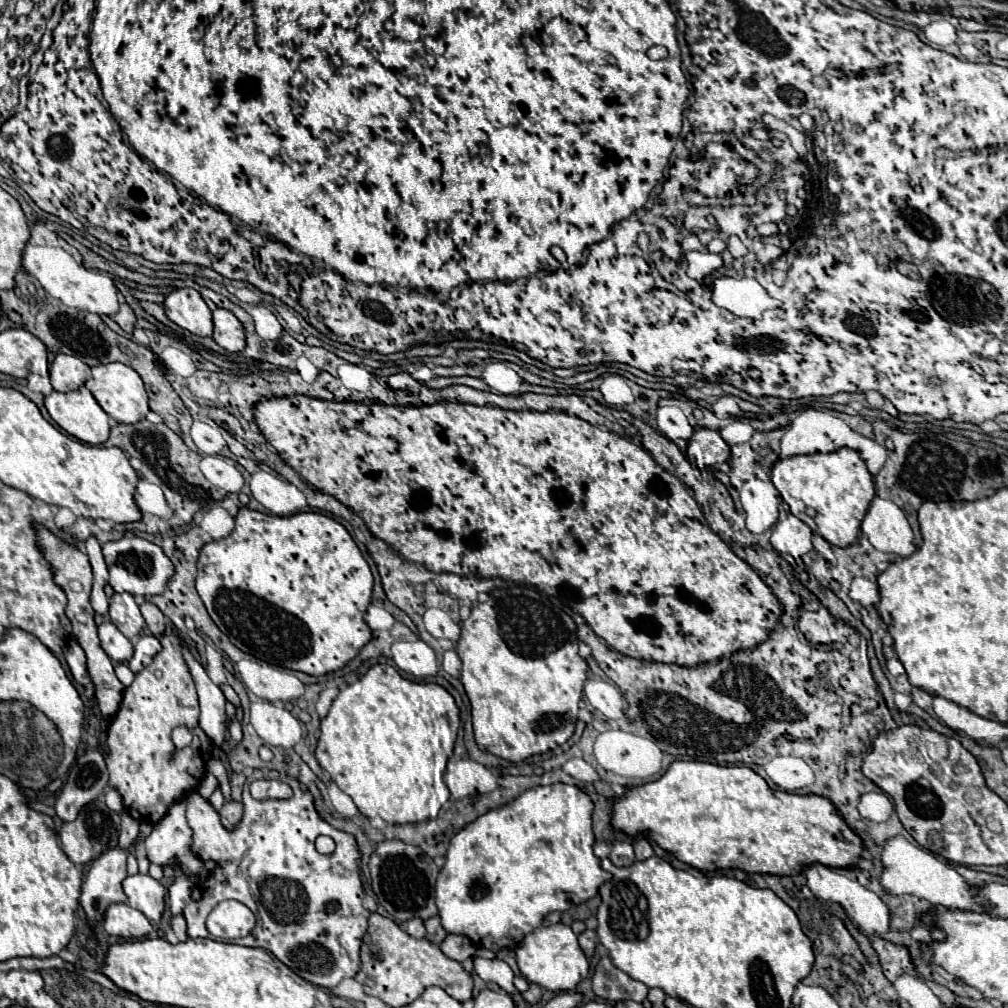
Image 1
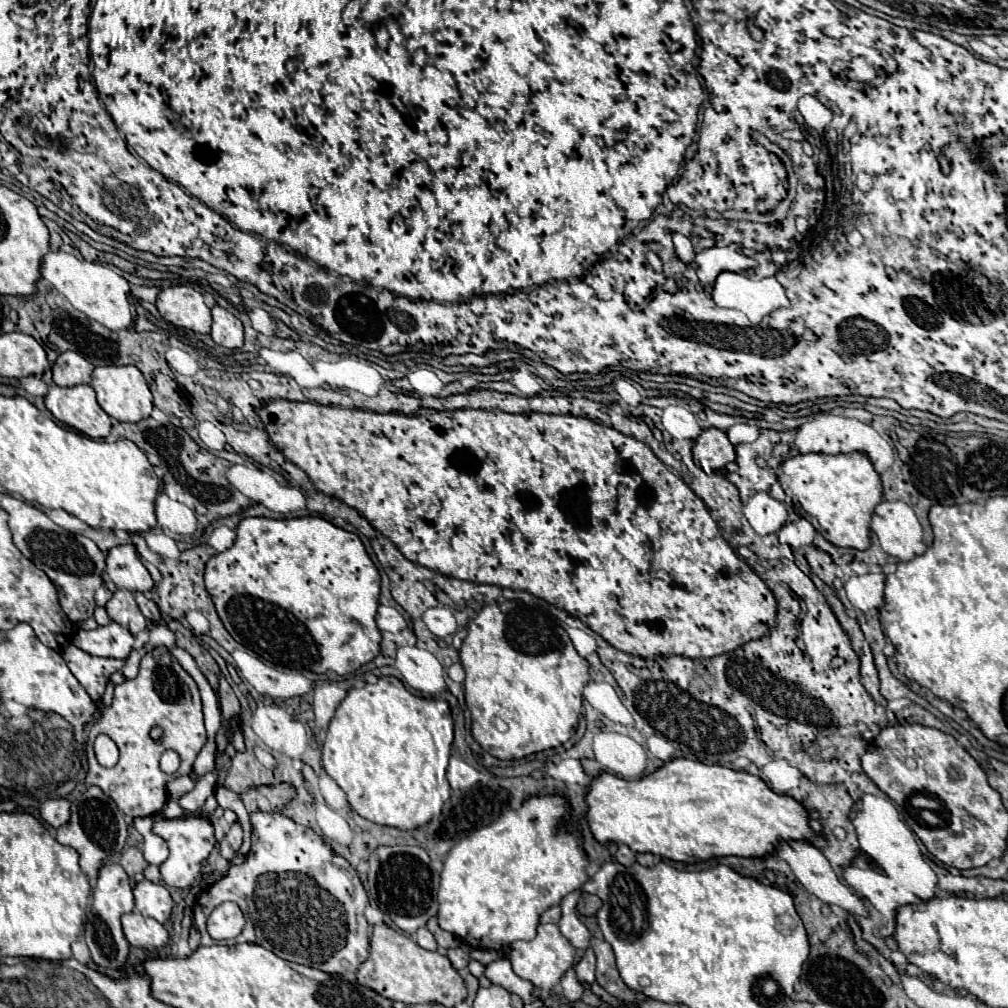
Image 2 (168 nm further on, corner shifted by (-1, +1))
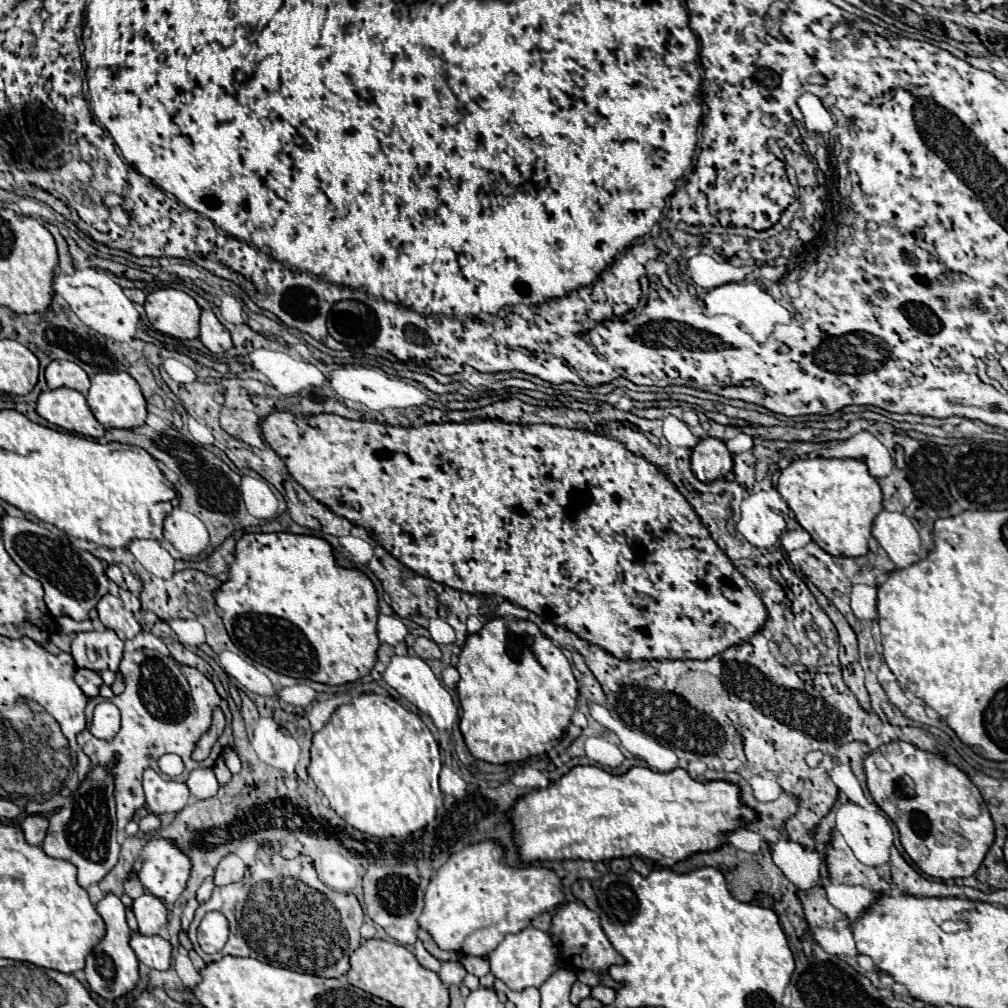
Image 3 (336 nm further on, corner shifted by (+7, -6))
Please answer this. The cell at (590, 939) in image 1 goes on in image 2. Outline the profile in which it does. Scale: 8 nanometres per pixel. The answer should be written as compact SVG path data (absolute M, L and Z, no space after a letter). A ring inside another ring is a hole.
M587 949L583 953L581 963L577 965L577 979L581 983L589 983L589 985L595 981L595 955L591 949Z

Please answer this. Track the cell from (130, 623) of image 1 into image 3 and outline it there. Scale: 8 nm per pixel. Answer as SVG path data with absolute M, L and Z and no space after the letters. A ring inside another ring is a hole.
M105 594L97 604L97 612L99 612L99 620L103 622L103 626L117 632L117 636L121 636L121 640L135 638L141 630L133 612L129 612L123 606L119 596Z

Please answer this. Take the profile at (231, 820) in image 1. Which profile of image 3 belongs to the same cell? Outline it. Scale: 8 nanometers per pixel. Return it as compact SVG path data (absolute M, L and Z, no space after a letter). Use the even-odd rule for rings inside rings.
M229 854L221 860L213 878L215 878L217 886L225 886L225 884L231 884L231 882L239 882L243 878L243 872L245 872L243 860L237 854Z

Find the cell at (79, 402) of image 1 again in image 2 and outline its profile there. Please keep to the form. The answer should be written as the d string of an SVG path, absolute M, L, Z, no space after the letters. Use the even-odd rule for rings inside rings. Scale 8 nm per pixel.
M51 385L45 397L45 407L55 419L91 439L105 439L111 431L111 417L99 407L95 391L89 385Z

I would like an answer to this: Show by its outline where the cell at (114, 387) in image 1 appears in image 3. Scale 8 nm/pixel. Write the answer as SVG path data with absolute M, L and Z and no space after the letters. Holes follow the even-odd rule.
M101 372L91 378L91 390L87 394L87 404L93 416L105 428L137 428L145 424L145 398L139 384L127 372Z

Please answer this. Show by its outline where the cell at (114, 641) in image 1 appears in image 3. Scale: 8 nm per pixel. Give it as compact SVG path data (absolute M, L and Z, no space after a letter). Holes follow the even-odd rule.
M113 630L79 632L71 644L71 656L75 664L89 670L117 670L123 658L123 640Z

